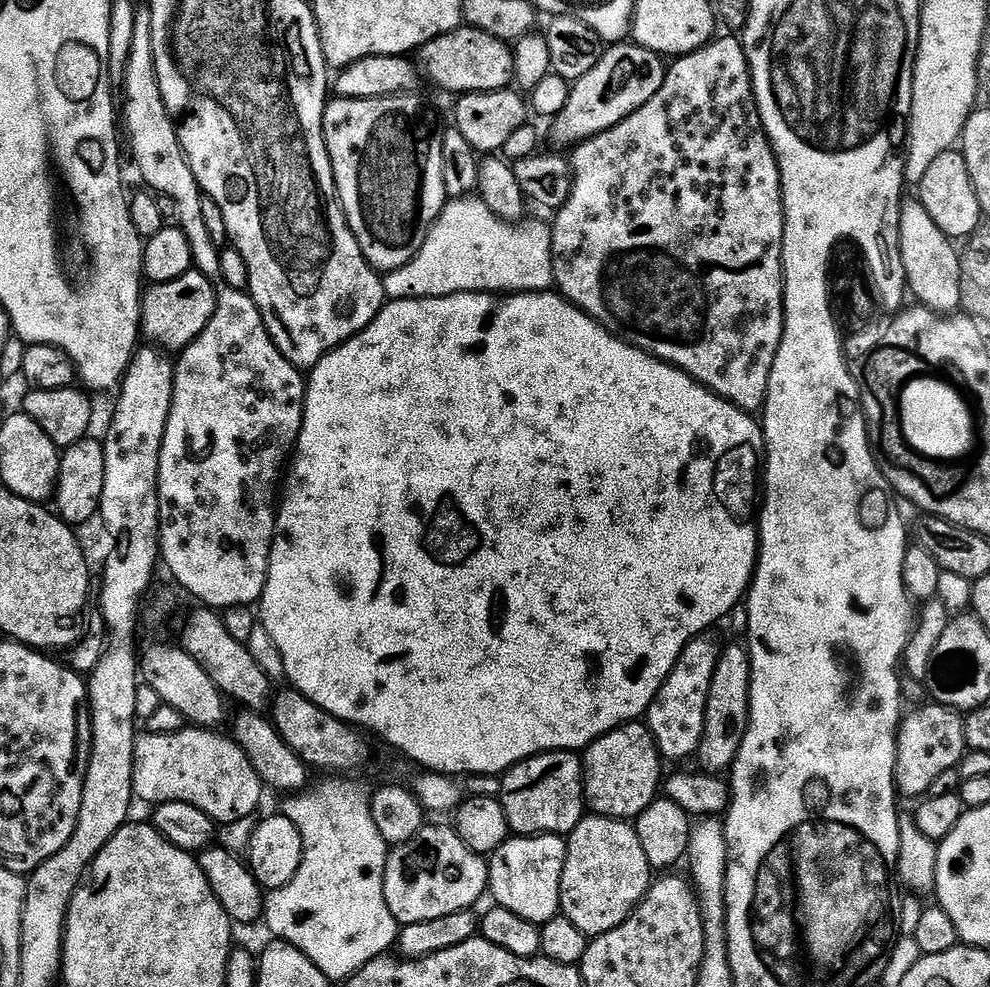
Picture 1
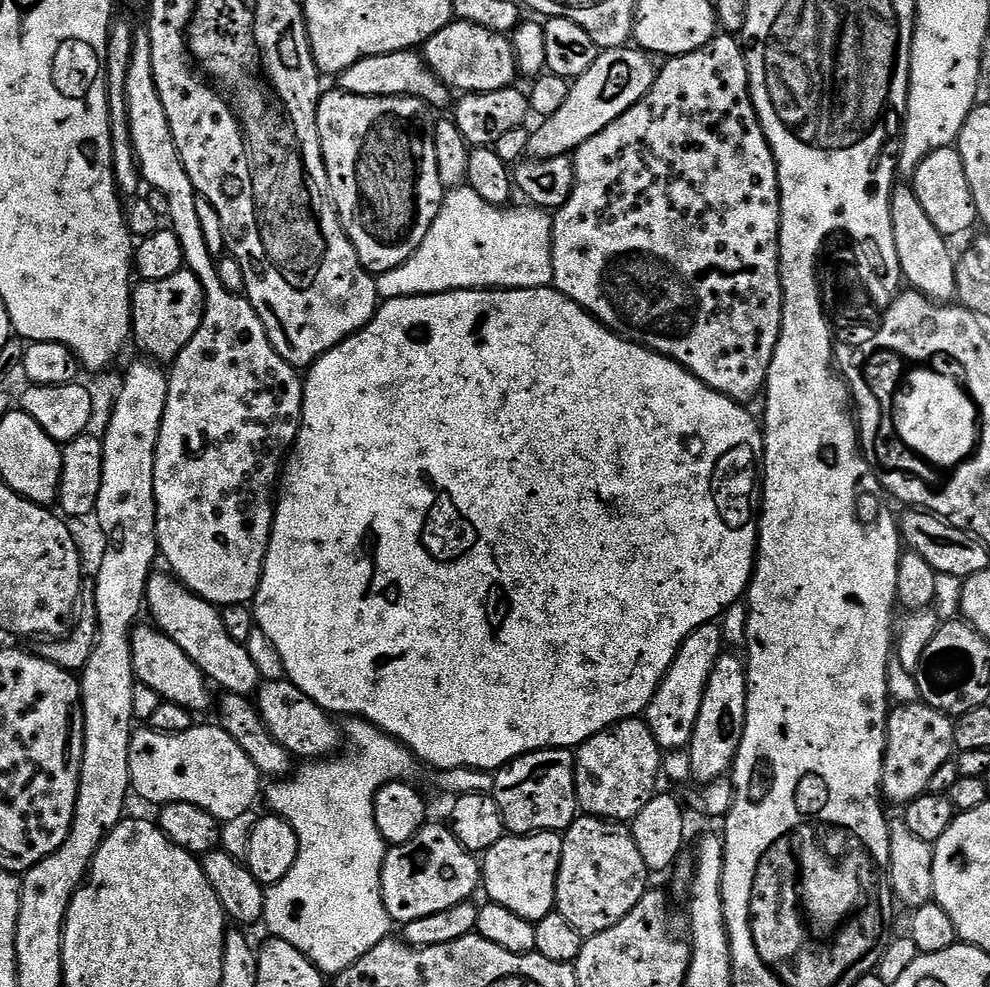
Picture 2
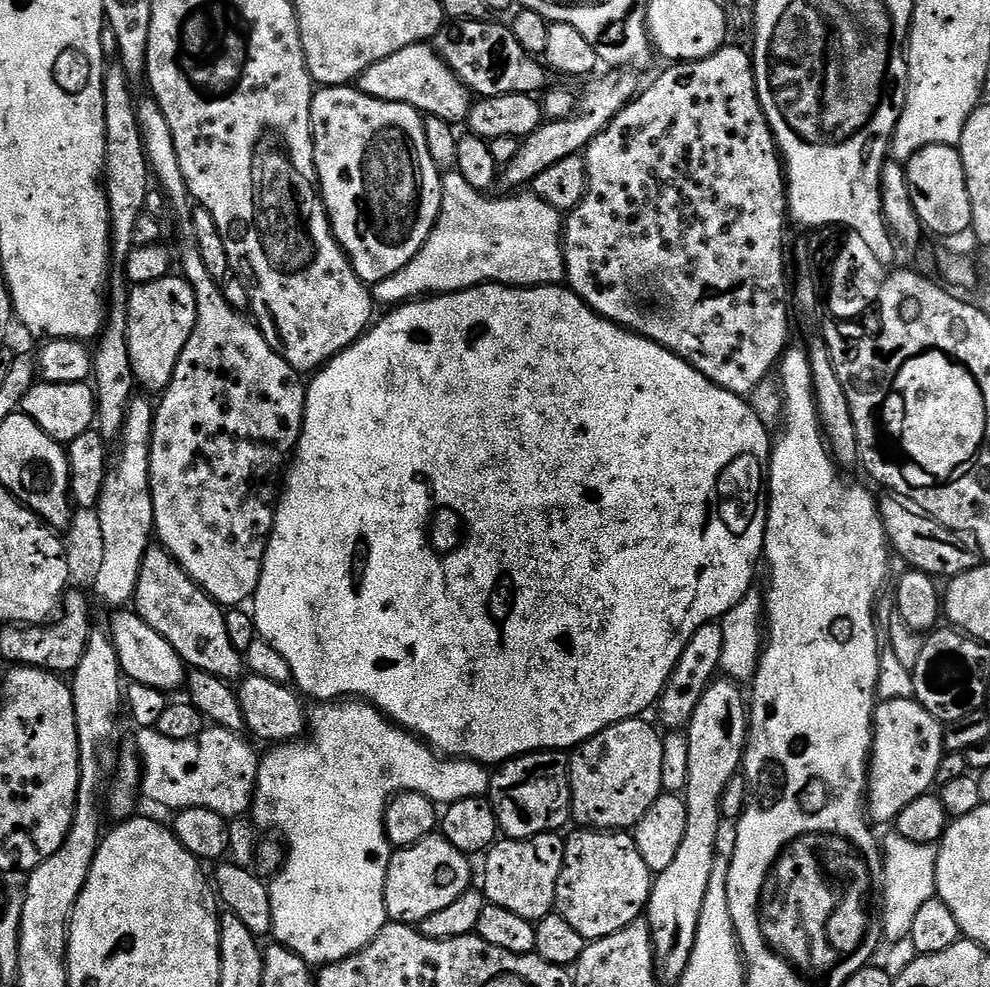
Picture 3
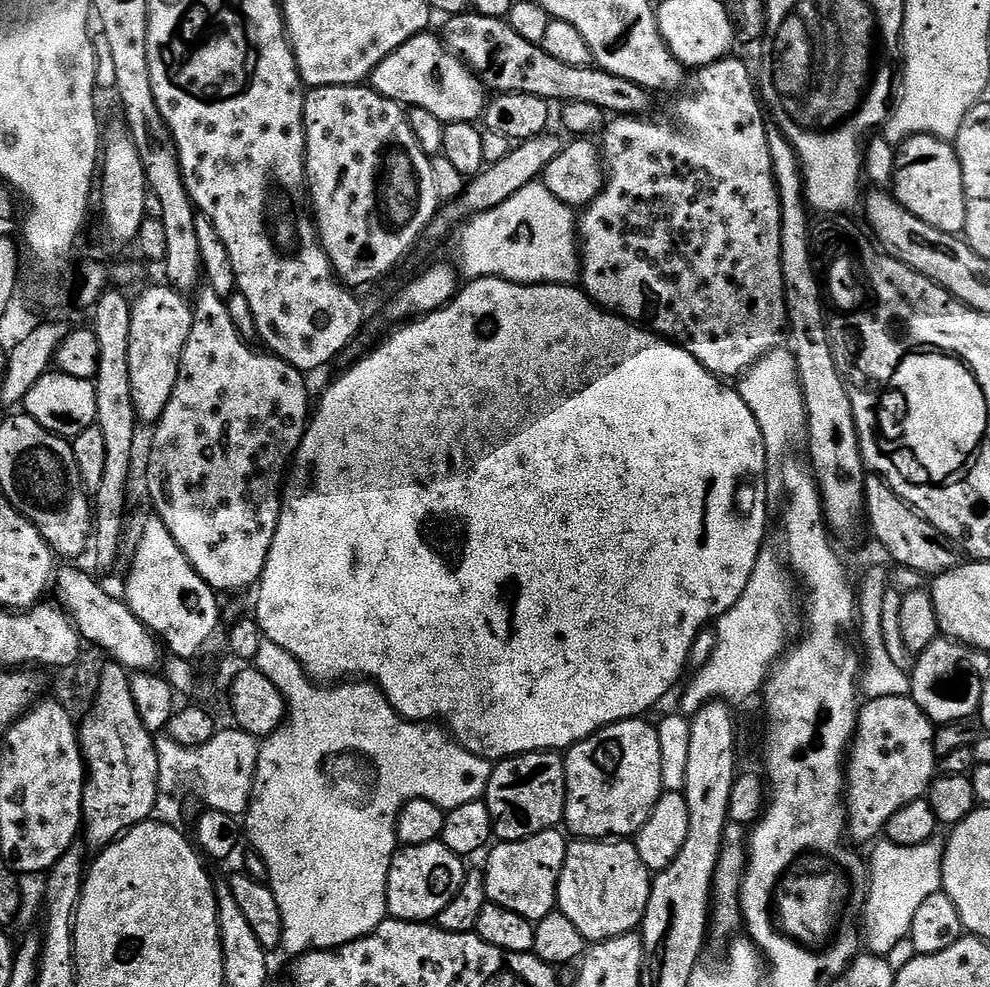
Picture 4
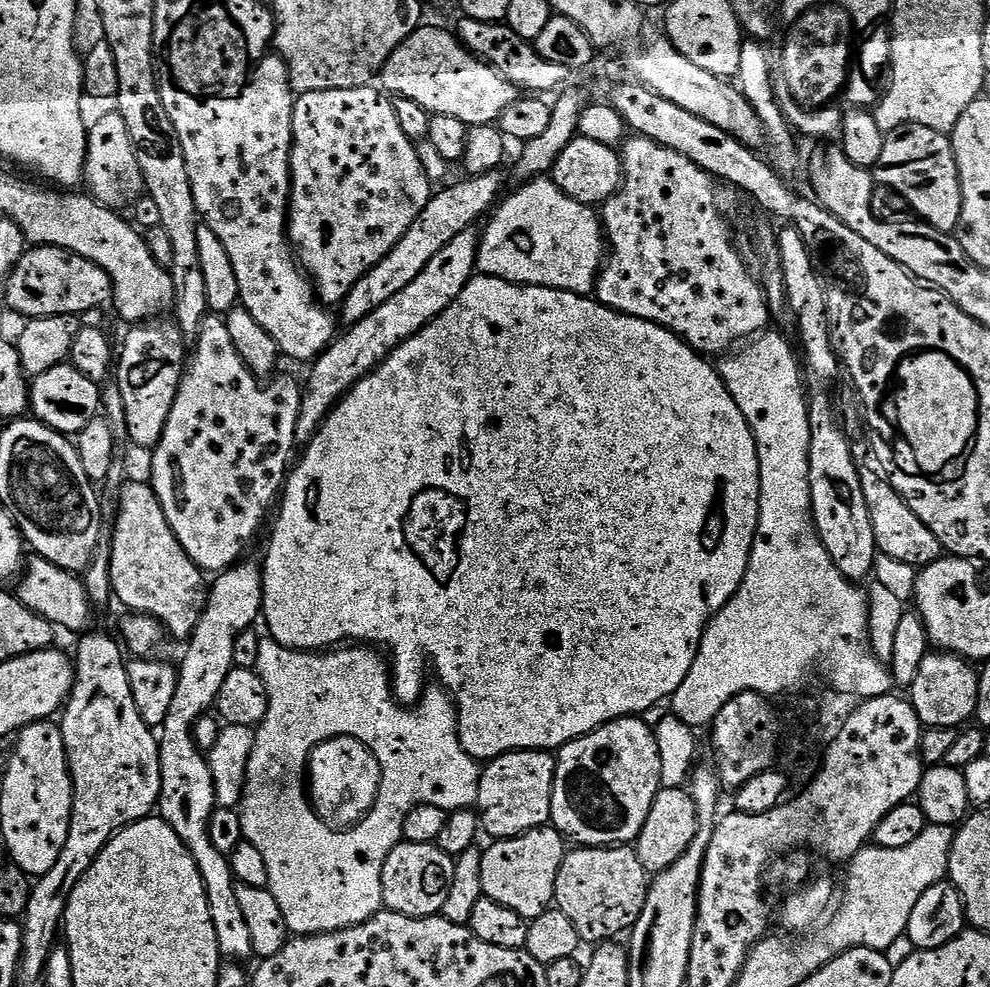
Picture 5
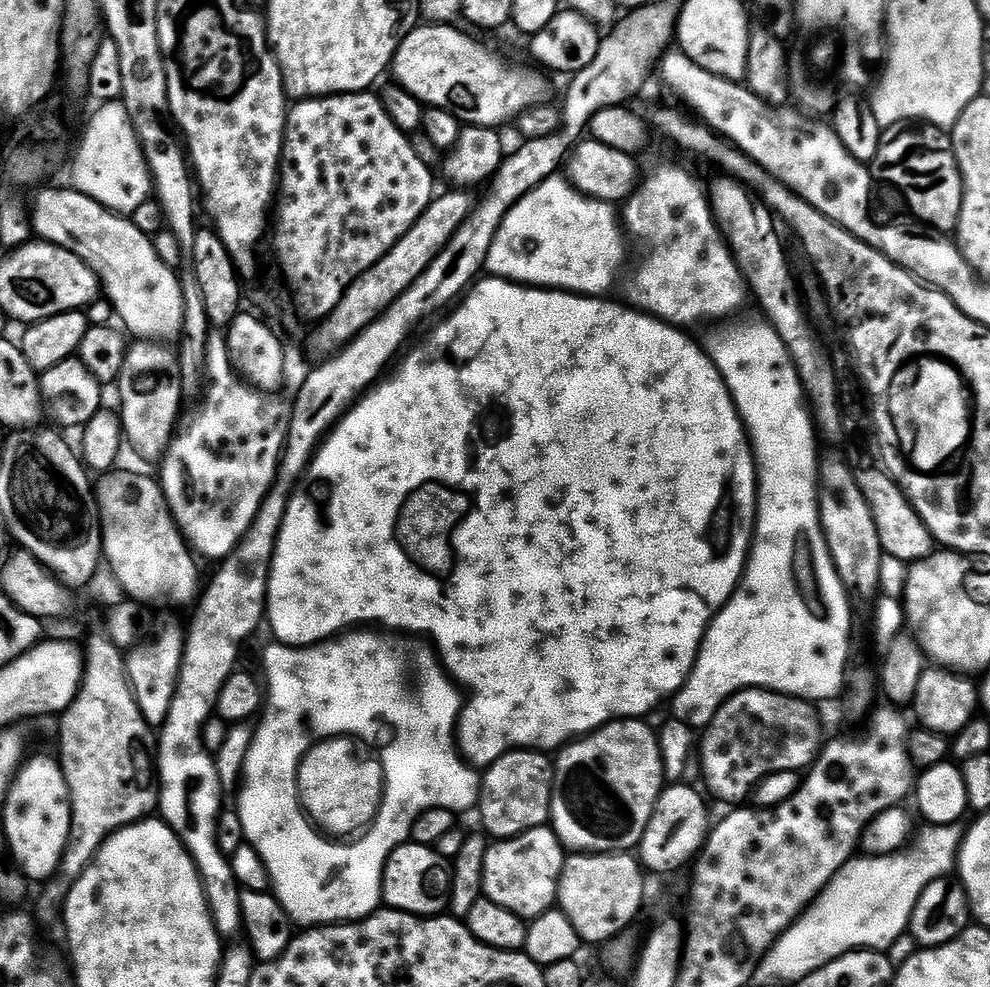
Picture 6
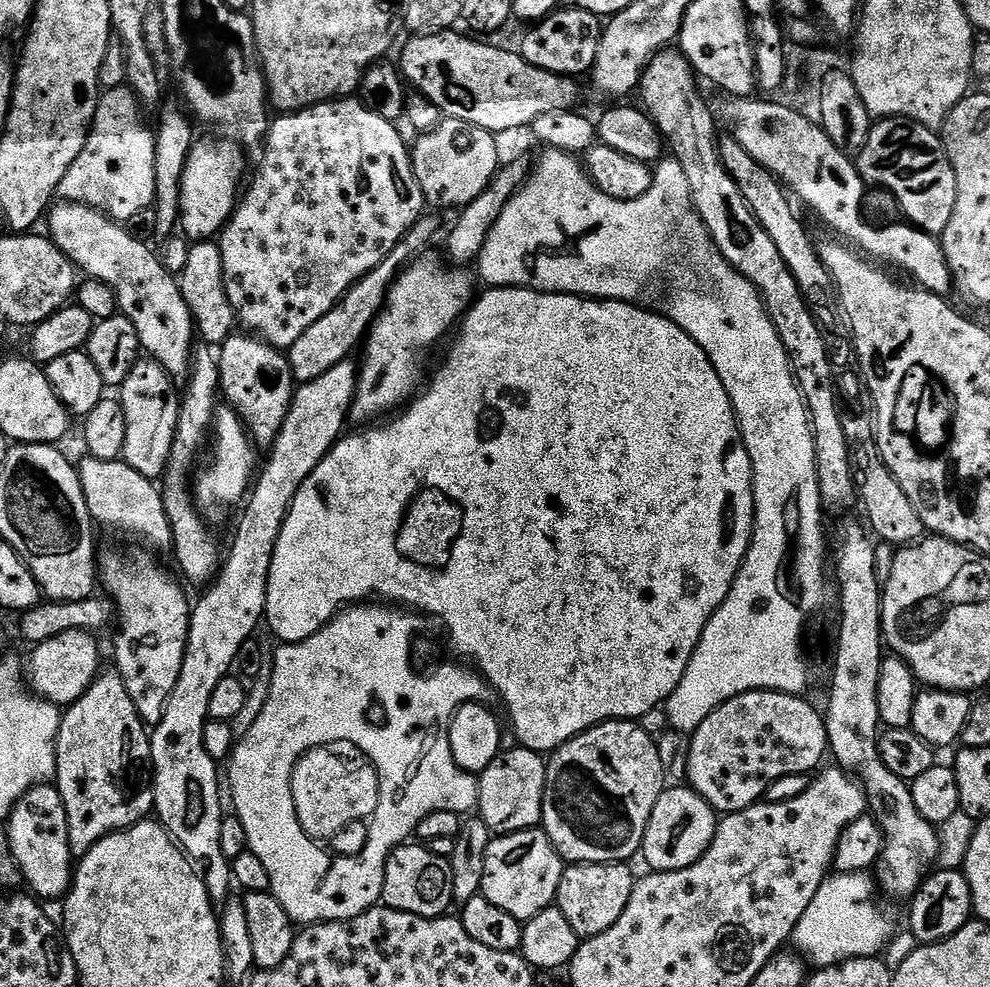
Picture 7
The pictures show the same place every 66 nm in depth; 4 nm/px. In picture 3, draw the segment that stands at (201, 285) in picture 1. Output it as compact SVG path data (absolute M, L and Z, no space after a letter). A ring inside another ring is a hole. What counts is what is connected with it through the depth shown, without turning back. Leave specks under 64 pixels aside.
M180 274L135 285L128 300L128 344L135 383L145 393L163 393L170 386L178 358L196 325L196 299L190 282ZM144 387L144 388L142 388Z

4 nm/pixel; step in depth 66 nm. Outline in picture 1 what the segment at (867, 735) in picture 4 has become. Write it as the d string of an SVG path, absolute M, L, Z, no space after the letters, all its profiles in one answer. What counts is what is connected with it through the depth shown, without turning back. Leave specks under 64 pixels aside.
M935 702L920 707L924 706L909 716L907 713L901 719L900 731L896 734L896 787L901 797L923 797L930 782L934 782L938 774L946 774L946 770L956 768L968 748L961 713Z

